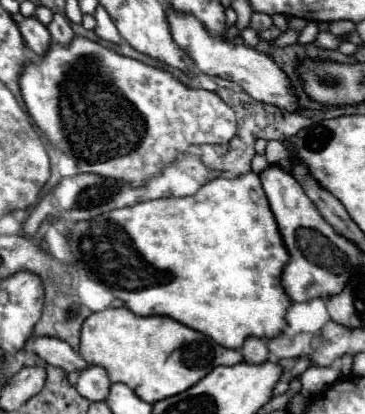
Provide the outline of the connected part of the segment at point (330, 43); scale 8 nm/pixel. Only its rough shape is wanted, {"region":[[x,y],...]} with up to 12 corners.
{"region":[[320,31],[316,43],[324,49],[338,49],[344,37]]}

